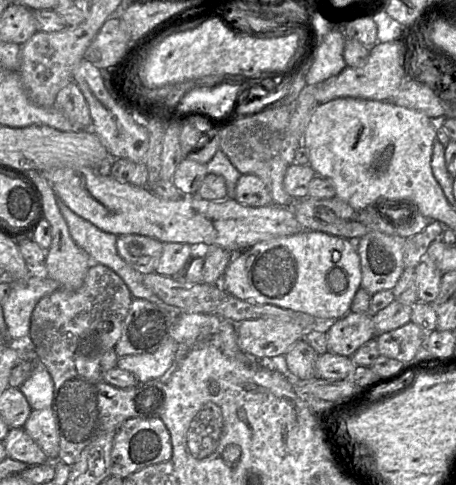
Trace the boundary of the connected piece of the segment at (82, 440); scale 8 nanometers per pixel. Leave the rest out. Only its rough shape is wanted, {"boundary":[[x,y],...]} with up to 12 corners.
{"boundary":[[92,262],[41,298],[28,342],[54,383],[58,460],[131,418],[160,417],[159,379],[117,388],[101,359],[133,297]]}

